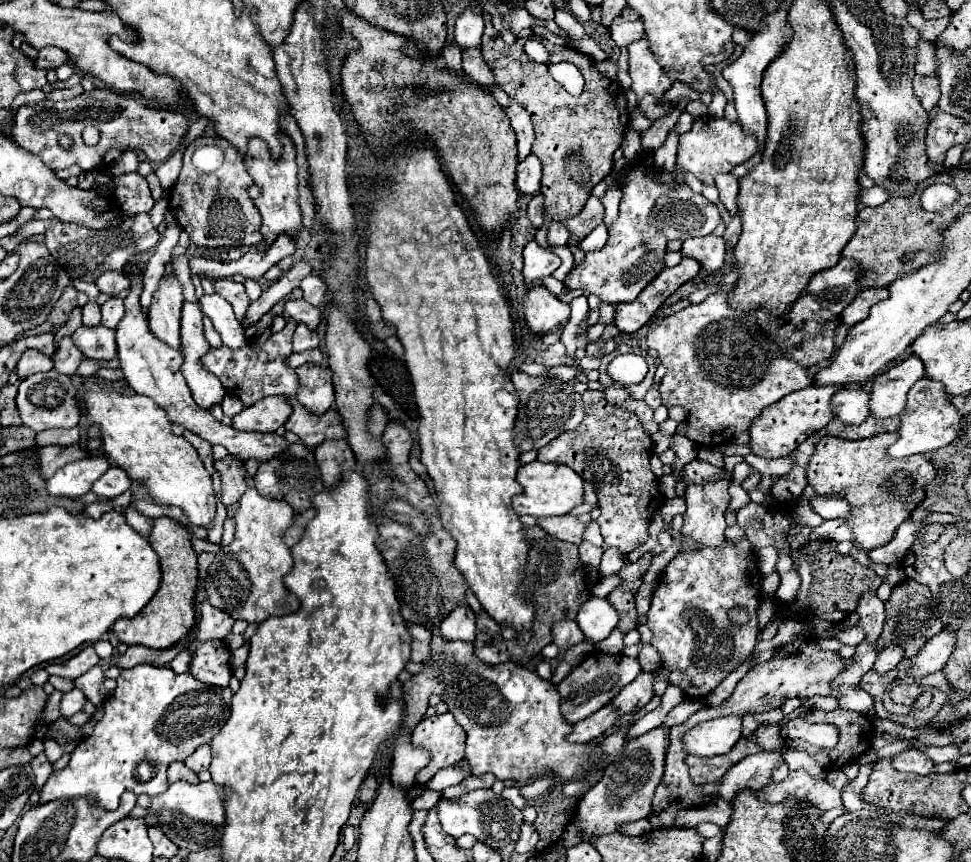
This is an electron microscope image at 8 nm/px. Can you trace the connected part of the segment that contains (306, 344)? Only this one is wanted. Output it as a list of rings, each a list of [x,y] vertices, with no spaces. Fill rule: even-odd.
[[[297,324],[293,334],[293,352],[305,352],[319,346],[319,338],[315,330],[309,330],[305,324]]]

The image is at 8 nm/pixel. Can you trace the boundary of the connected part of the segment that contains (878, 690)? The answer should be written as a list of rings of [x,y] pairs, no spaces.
[[[869,670],[861,682],[859,682],[859,688],[869,692],[875,700],[875,710],[877,710],[877,716],[883,718],[883,692],[885,688],[897,680],[897,670],[891,670],[891,672],[885,672],[885,674],[877,674],[875,670]]]

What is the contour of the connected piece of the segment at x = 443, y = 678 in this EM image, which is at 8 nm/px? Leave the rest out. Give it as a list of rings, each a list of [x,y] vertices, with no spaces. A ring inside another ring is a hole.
[[[433,630],[433,644],[431,644],[431,654],[425,658],[425,670],[415,674],[411,682],[403,684],[405,690],[405,724],[399,732],[399,736],[395,738],[395,754],[393,754],[393,762],[391,762],[391,782],[399,788],[411,788],[415,784],[415,774],[427,766],[427,762],[431,760],[430,752],[425,750],[417,750],[411,746],[409,742],[409,734],[415,728],[415,722],[419,722],[425,712],[427,712],[427,698],[431,694],[439,694],[443,698],[443,702],[449,704],[451,714],[455,716],[455,720],[465,728],[467,732],[467,750],[465,750],[465,758],[471,764],[471,774],[473,776],[481,776],[481,774],[495,774],[497,780],[513,780],[517,784],[525,784],[531,778],[537,776],[545,776],[545,774],[553,774],[565,782],[571,780],[579,780],[585,772],[591,770],[591,766],[595,764],[595,756],[597,750],[591,744],[573,744],[567,740],[567,734],[573,732],[573,724],[569,724],[561,710],[559,710],[559,702],[561,696],[557,692],[557,688],[549,682],[539,678],[533,670],[523,668],[519,664],[513,662],[505,662],[505,664],[497,664],[497,666],[489,666],[485,662],[479,662],[473,654],[473,644],[467,642],[447,642],[439,636],[437,630]]]

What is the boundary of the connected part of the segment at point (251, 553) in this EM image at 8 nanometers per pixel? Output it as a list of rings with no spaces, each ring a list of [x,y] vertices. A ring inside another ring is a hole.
[[[247,488],[239,500],[233,520],[235,540],[221,548],[221,558],[215,558],[207,570],[207,578],[203,580],[207,600],[215,608],[225,610],[231,618],[255,624],[267,620],[269,616],[281,616],[297,610],[297,598],[283,586],[283,576],[293,568],[293,556],[289,546],[281,540],[281,534],[293,522],[293,508],[283,498],[275,500],[261,496],[255,488]]]

